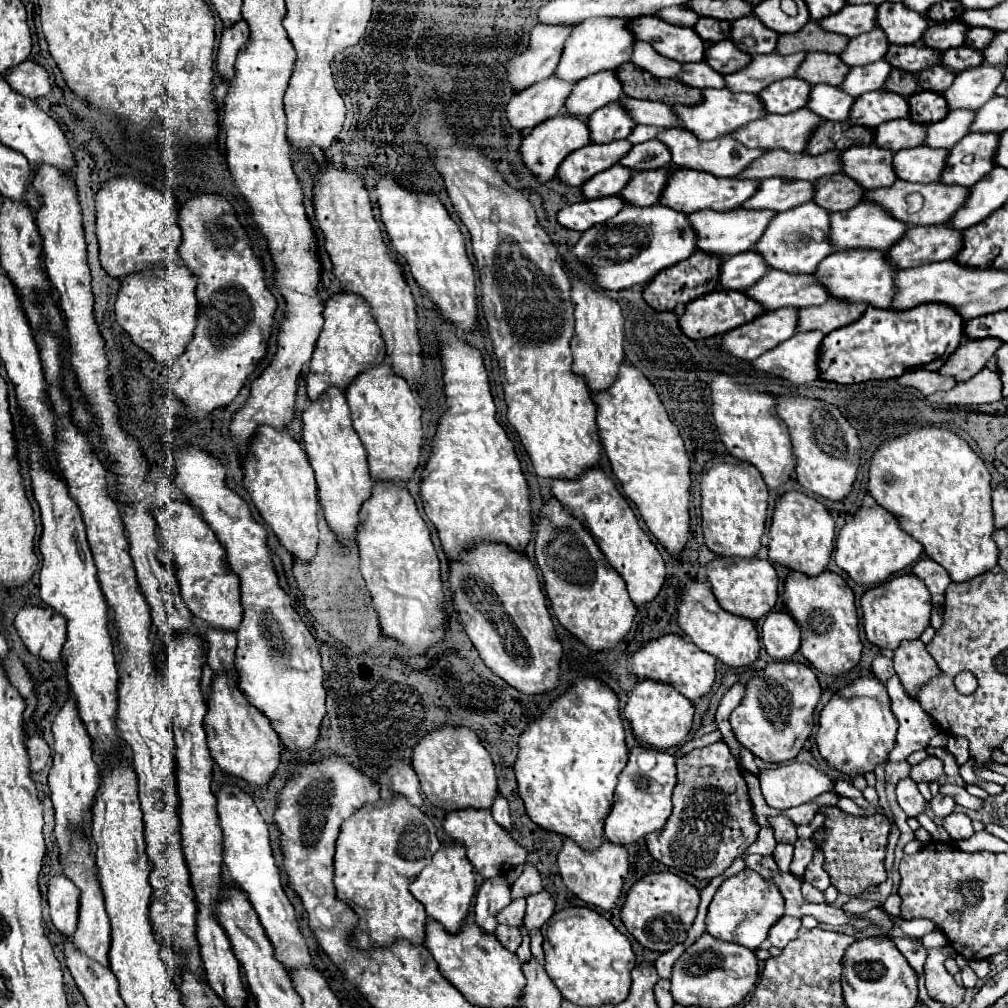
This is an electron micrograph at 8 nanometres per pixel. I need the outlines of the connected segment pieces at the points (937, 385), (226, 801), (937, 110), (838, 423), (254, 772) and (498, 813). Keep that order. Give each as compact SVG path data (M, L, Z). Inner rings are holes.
M927 369L907 371L897 379L897 383L903 387L913 387L923 395L931 395L935 391L949 391L955 387L953 377L943 377L943 375L939 375L935 371L927 371Z
M223 785L217 791L217 813L219 813L219 825L223 829L223 851L225 851L227 875L247 893L247 899L257 911L259 923L263 925L265 935L275 949L277 961L289 973L299 967L315 967L307 951L307 943L303 941L303 935L297 927L295 909L283 891L283 885L279 879L279 867L275 865L275 859L271 853L267 823L259 815L253 799L237 787Z
M919 91L909 97L909 119L917 123L935 123L947 115L947 103L939 93Z
M779 397L777 413L785 421L791 441L793 455L797 459L797 481L803 489L821 495L829 501L841 501L851 493L857 479L859 467L859 437L851 423L839 413L837 407L827 405L819 399Z
M215 675L211 687L211 699L205 715L205 731L207 731L207 747L215 761L215 765L231 775L247 781L253 787L267 785L281 761L281 743L271 723L265 721L263 713L249 705L241 689L237 687L237 679L231 675Z
M499 795L493 803L493 809L491 809L491 815L493 819L507 831L511 831L511 817L509 817L509 805L507 805L507 799L503 795Z

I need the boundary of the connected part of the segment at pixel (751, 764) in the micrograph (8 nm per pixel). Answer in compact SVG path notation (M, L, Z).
M741 745L741 763L743 767L755 775L755 777L759 777L759 768L755 763L755 756L748 750L745 749Z

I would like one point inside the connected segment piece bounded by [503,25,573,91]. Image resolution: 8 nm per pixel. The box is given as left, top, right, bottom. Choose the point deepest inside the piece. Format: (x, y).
(539, 60)

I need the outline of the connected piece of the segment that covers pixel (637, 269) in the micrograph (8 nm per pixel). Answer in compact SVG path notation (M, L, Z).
M659 203L651 207L625 205L625 209L621 209L621 213L617 213L613 219L601 225L593 225L585 233L581 233L579 241L571 249L571 255L593 273L595 285L599 285L605 291L621 291L621 289L631 289L633 285L649 283L659 271L687 259L689 255L697 251L695 243L697 243L697 235L689 227L685 213L673 211L671 207L665 207Z

